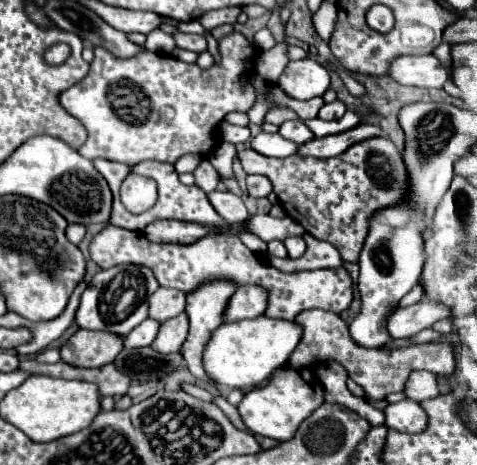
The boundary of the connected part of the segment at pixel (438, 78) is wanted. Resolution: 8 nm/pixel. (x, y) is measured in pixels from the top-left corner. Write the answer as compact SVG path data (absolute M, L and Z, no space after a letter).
M433 54L427 56L399 56L389 66L389 78L403 86L441 88L447 80L447 70Z

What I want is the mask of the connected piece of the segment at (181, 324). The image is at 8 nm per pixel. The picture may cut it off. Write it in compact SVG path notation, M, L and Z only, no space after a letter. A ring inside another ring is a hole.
M179 314L167 322L161 324L151 348L159 354L175 354L179 352L181 344L185 342L185 336L187 336L187 314Z

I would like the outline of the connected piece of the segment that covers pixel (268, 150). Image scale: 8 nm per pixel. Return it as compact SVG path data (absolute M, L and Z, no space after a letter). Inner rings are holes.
M261 132L259 136L255 136L251 140L251 148L265 154L265 156L277 156L277 158L283 158L283 156L291 156L295 154L297 150L297 144L293 142L287 142L285 138L281 138L279 134L265 134Z

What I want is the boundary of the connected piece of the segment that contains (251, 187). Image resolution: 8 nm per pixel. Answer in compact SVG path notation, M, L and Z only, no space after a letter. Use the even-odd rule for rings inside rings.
M247 176L247 192L249 192L249 196L263 198L271 190L273 190L271 188L271 182L265 176Z

